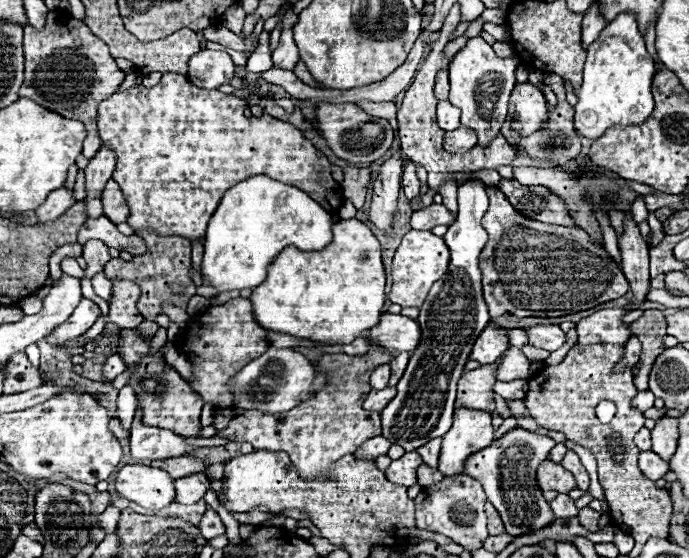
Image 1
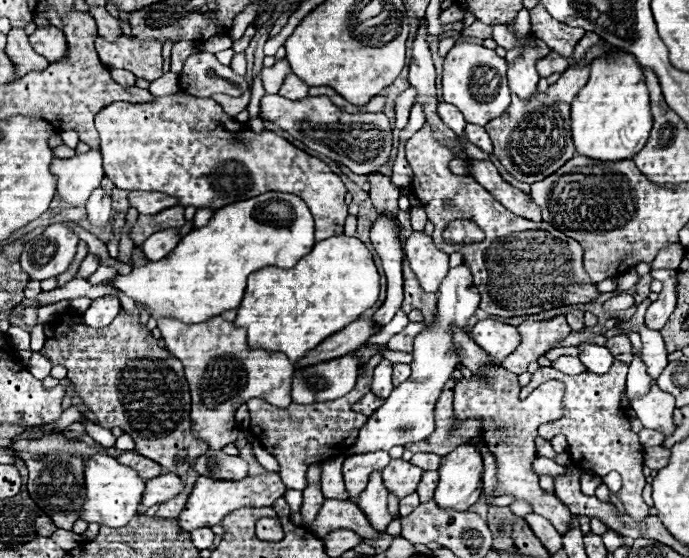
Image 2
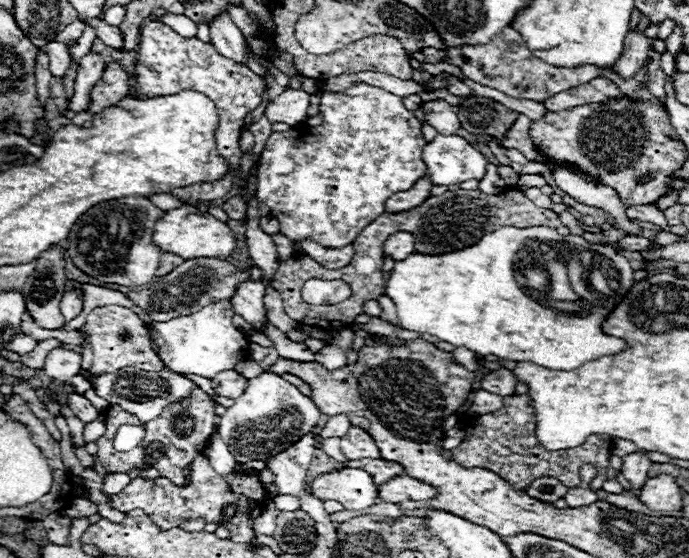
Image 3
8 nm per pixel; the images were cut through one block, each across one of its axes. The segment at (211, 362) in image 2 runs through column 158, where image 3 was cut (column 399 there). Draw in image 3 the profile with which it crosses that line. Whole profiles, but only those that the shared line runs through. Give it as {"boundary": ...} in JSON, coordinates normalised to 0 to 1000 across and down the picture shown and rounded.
{"boundary":[[[554,527],[554,530],[549,534],[549,545],[552,545],[552,552],[554,552],[552,570],[560,573],[560,577],[566,577],[572,588],[583,588],[581,577],[578,577],[578,563],[575,563],[575,548],[572,548],[572,541],[569,541],[563,530]]]}

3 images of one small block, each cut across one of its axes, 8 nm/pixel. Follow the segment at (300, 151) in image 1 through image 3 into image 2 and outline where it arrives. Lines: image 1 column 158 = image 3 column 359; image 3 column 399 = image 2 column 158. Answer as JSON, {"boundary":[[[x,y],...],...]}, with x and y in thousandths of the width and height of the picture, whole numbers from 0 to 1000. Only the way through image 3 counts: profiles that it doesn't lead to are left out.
{"boundary":[[[255,165],[244,172],[224,172],[221,183],[192,186],[192,183],[163,183],[151,190],[136,211],[139,233],[145,237],[145,272],[151,283],[151,312],[177,341],[221,341],[253,351],[258,369],[305,373],[319,376],[337,362],[360,358],[383,344],[418,344],[435,351],[453,376],[459,398],[459,430],[473,430],[479,423],[499,416],[499,394],[505,387],[505,369],[499,362],[502,333],[499,326],[462,283],[424,262],[415,247],[395,233],[377,240],[357,229],[357,222],[334,211],[319,186],[308,176],[287,176],[270,165]]]}

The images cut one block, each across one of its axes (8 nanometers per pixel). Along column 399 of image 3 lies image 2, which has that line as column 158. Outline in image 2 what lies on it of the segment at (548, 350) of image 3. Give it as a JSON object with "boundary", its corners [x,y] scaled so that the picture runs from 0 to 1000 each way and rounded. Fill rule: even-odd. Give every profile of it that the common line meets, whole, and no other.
{"boundary":[[[386,344],[313,376],[299,405],[282,409],[270,419],[255,448],[250,448],[238,466],[192,480],[186,495],[165,495],[163,509],[171,520],[180,520],[192,538],[212,545],[224,570],[253,566],[273,581],[284,581],[345,552],[360,491],[392,473],[424,480],[456,444],[456,437],[456,391],[444,362],[427,348]],[[398,358],[424,369],[427,394],[421,405],[401,409],[372,394],[374,376]]]}

